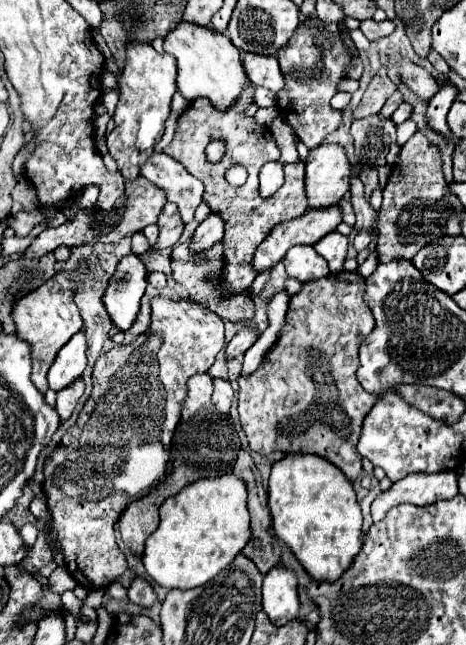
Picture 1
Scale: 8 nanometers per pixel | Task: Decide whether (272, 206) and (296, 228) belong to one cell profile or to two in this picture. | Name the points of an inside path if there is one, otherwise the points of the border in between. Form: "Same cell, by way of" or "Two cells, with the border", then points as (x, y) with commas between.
Two cells, with the border (258, 274), (253, 265), (253, 257), (263, 239), (269, 235), (271, 229), (275, 228), (275, 225), (303, 216), (303, 213), (306, 213), (308, 208)

